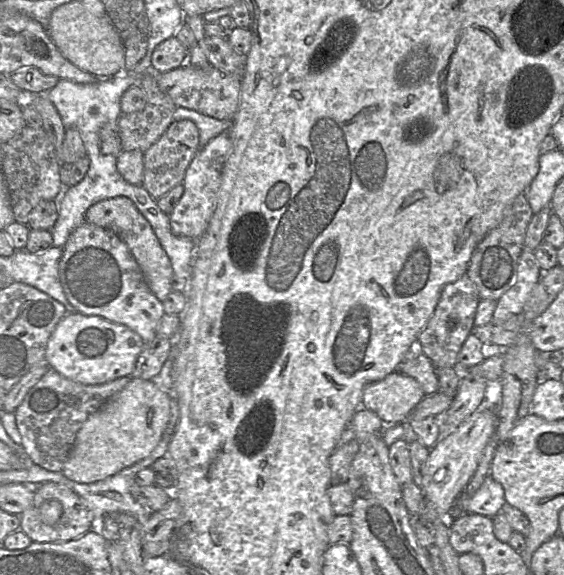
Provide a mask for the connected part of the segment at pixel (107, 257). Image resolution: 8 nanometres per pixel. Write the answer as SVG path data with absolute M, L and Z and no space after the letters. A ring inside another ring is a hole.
M84 221L62 249L60 282L76 312L124 325L137 333L145 345L156 338L157 326L164 314L163 303L150 291L130 250L117 235Z

